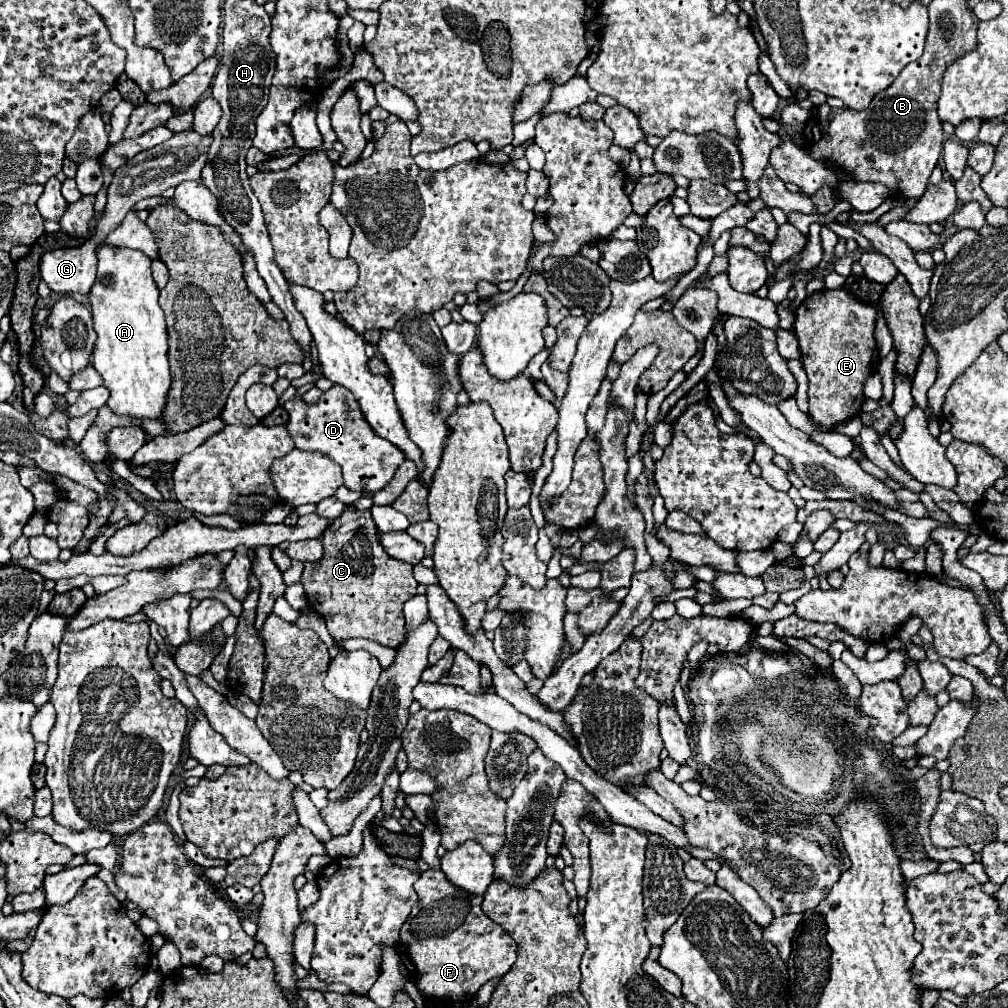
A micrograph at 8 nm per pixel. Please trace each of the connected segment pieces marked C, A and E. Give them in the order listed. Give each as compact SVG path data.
M351 505L345 507L341 517L333 519L333 523L327 527L321 541L325 547L321 561L305 563L305 569L301 575L301 583L305 587L309 607L325 619L329 635L335 637L337 641L363 637L363 639L377 641L385 647L397 649L397 645L401 645L401 637L405 637L403 605L417 593L417 585L419 585L413 577L411 565L389 557L377 539L377 527L373 523L371 511L357 511Z
M105 241L97 247L97 259L99 259L97 281L93 289L89 291L93 329L97 333L95 349L91 355L91 365L103 377L103 383L111 393L107 407L117 415L131 415L133 425L137 427L141 427L143 417L161 421L163 407L167 401L165 397L171 385L171 373L169 373L169 361L167 361L167 327L165 327L163 311L157 301L159 289L151 277L151 259L137 249L113 247Z
M823 289L813 295L813 299L805 299L795 309L795 335L799 339L801 363L809 379L809 417L819 423L823 429L831 429L837 423L843 423L861 413L863 397L863 381L873 375L879 367L879 351L873 337L877 311L871 305L865 305L851 297L845 289Z

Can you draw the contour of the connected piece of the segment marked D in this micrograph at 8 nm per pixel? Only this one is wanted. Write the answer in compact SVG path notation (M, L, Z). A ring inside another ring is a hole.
M333 385L313 405L307 405L299 395L295 395L293 399L285 401L283 407L289 413L287 431L293 437L295 447L301 451L319 451L337 461L343 469L345 487L351 491L381 491L393 479L399 465L405 461L405 455L395 445L373 433L357 401L341 385Z

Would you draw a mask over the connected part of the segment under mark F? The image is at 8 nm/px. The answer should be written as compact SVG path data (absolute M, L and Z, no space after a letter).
M441 869L421 873L415 891L419 903L401 927L401 941L407 945L409 957L417 967L417 989L423 995L449 995L449 999L465 999L467 1003L477 995L483 983L503 977L511 969L517 957L517 945L501 925L493 923L481 911L483 897L461 893L461 889L447 881Z

